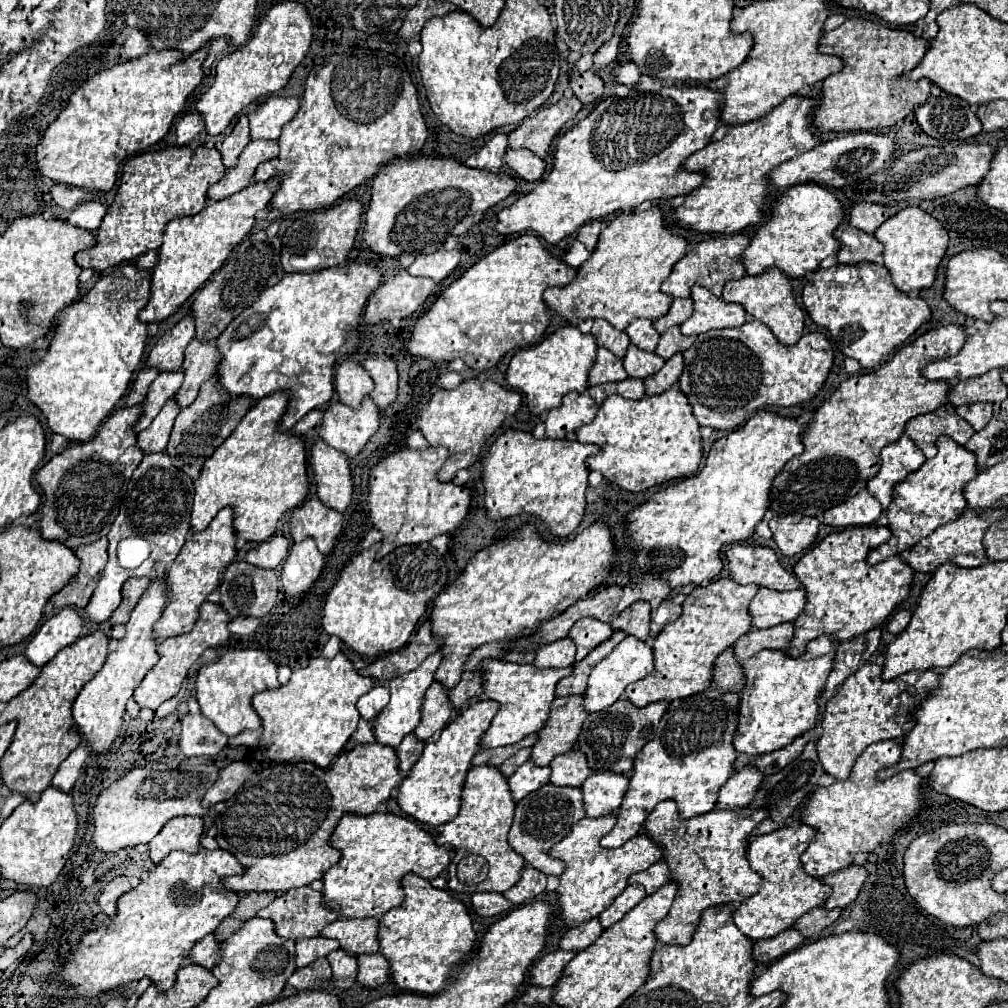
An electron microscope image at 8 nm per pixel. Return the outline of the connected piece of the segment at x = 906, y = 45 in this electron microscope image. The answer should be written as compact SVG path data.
M856 16L846 20L836 30L822 36L820 50L824 54L836 54L844 58L846 66L828 76L822 86L822 102L816 108L814 124L822 130L882 130L898 124L906 118L916 104L924 104L930 98L932 82L922 78L918 82L904 78L922 56L928 52L930 42L908 30L888 28L884 22L874 18Z

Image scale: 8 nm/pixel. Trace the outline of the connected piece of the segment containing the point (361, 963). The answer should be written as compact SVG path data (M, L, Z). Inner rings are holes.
M380 952L358 956L358 982L366 988L382 986L390 976L390 962Z

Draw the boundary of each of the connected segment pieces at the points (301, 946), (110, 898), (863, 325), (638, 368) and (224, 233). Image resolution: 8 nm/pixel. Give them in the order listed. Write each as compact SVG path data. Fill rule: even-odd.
M316 936L316 938L302 938L300 942L296 942L296 950L298 950L298 960L296 966L304 968L306 964L314 962L320 956L328 956L328 952L338 950L340 942L332 940L332 938L324 938L324 936Z
M118 876L118 878L114 878L112 882L108 882L106 888L102 890L100 898L98 898L98 904L100 904L102 912L108 914L108 916L116 916L116 902L118 902L118 898L120 898L122 894L126 894L128 890L132 890L132 884L128 882L126 876Z
M874 262L838 264L820 268L802 290L802 302L810 318L830 332L836 348L856 358L862 368L884 364L924 322L930 320L930 306L922 298L910 298L896 290L886 266Z
M630 344L628 352L624 356L624 368L628 376L632 378L648 378L650 374L658 372L666 364L664 358L660 358L654 352L642 352L638 346Z
M270 178L266 182L252 182L244 190L208 204L194 216L174 218L166 226L164 244L160 246L158 264L152 268L152 294L146 308L140 312L142 322L164 320L178 310L178 306L190 298L228 258L232 248L252 230L254 214L268 208L272 196L280 188L282 178Z

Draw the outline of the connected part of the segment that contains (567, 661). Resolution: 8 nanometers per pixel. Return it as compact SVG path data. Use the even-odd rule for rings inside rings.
M562 638L558 642L552 642L544 648L540 648L536 652L536 660L534 666L538 668L564 668L574 664L574 654L576 654L576 646L572 638Z

